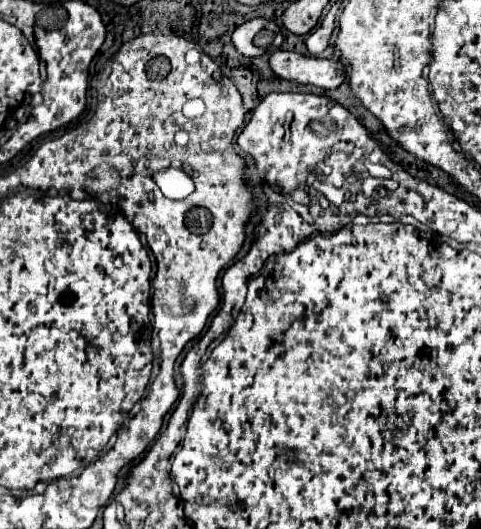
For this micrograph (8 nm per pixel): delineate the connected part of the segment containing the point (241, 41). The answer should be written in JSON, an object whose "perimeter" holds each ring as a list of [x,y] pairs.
{"perimeter":[[[253,18],[253,20],[245,22],[245,24],[241,24],[241,26],[233,32],[233,44],[235,44],[235,48],[237,48],[243,56],[261,56],[265,50],[263,50],[263,48],[257,48],[253,40],[255,40],[255,36],[257,36],[261,30],[273,30],[273,28],[275,28],[277,40],[275,40],[275,44],[271,44],[271,50],[275,50],[275,48],[281,46],[283,36],[281,36],[281,32],[277,32],[279,26],[277,26],[273,20],[267,20],[267,18]]]}

